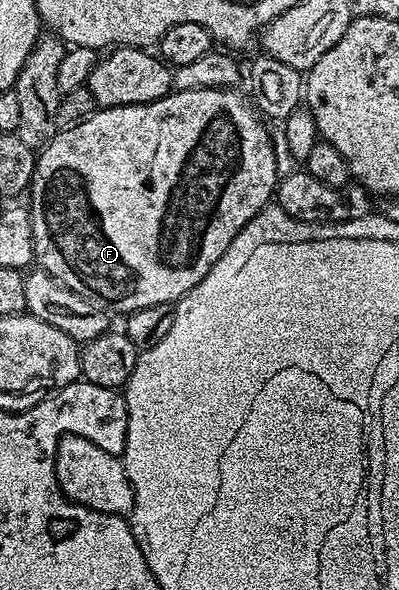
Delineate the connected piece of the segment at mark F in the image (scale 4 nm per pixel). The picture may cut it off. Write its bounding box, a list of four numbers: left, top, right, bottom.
[29,87,280,313]

